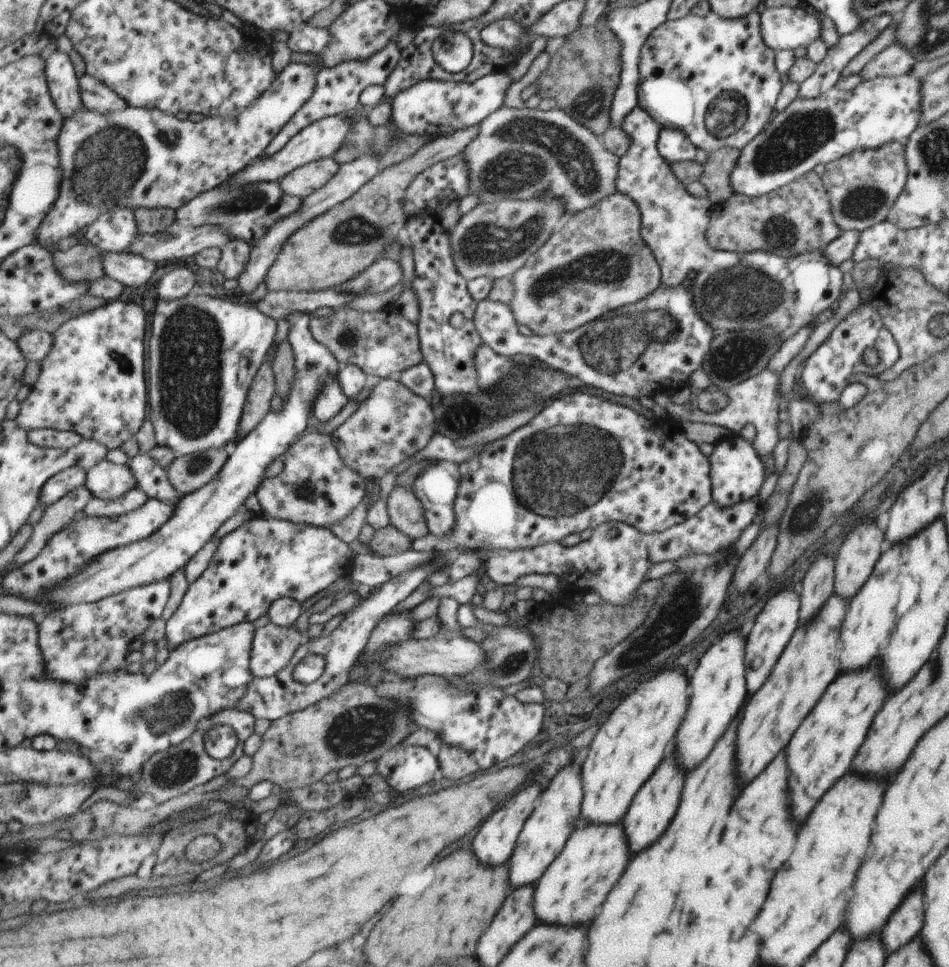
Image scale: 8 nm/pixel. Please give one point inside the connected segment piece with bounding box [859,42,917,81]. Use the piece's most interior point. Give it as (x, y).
(895, 60)

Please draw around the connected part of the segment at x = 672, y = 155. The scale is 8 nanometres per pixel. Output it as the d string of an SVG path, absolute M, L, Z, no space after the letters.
M662 128L659 136L659 153L668 162L694 162L697 148L686 133L672 128Z

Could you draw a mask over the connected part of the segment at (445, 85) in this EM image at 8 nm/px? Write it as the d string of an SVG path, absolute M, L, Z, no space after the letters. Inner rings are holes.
M497 71L474 83L443 82L442 80L420 80L408 90L400 92L390 101L392 116L389 123L394 124L406 134L422 134L436 137L453 134L470 126L475 126L503 107L501 100L506 90L514 84L510 71Z

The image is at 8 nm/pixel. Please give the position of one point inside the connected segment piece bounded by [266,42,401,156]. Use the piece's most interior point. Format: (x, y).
(338, 93)

